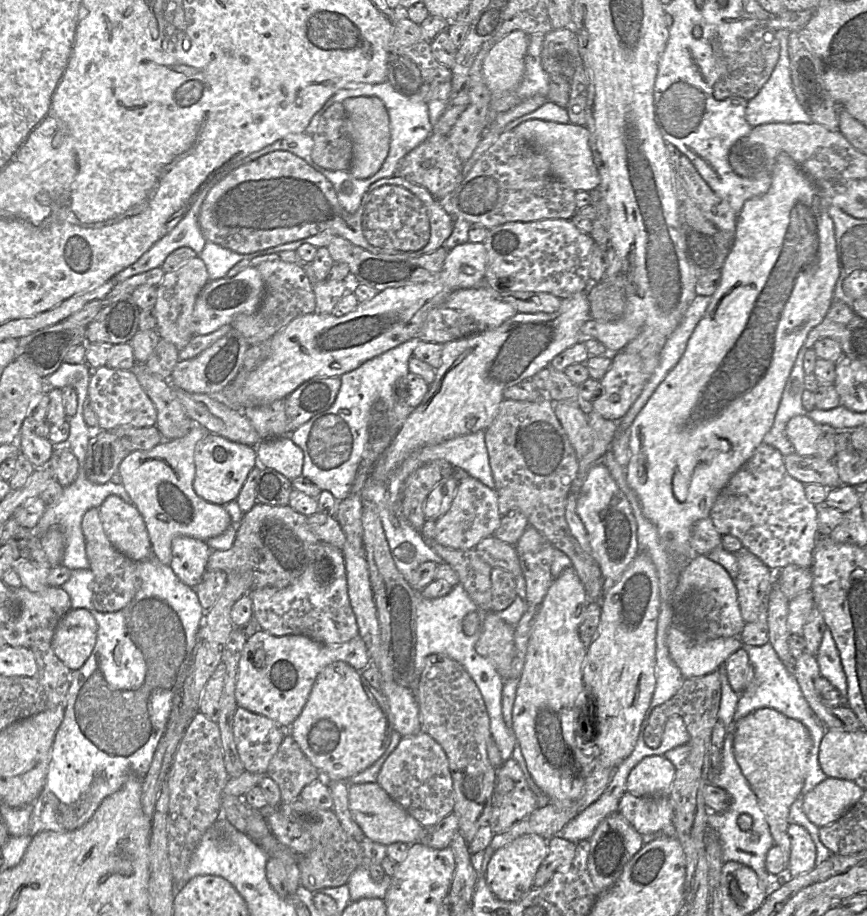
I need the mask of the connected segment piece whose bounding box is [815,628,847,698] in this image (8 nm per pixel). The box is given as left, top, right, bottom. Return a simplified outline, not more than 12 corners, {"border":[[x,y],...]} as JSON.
{"border":[[823,631],[815,657],[820,676],[845,698],[847,677],[836,643]]}

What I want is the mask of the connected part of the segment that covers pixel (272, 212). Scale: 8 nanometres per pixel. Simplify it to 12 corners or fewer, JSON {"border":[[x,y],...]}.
{"border":[[288,151],[226,174],[199,226],[240,254],[331,233],[407,256],[447,196],[398,176],[347,212]]}

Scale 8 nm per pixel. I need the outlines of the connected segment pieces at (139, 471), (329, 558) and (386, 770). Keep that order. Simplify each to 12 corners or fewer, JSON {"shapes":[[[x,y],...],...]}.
{"shapes":[[[208,433],[130,452],[121,484],[145,521],[152,555],[173,538],[206,541],[234,525],[193,489]],[[315,545],[282,589],[253,589],[272,635],[343,644],[358,635],[343,551]],[[402,737],[377,783],[423,827],[454,812],[447,755]]]}

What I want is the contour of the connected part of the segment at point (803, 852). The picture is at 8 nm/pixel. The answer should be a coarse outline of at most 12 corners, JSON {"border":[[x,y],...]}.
{"border":[[790,823],[787,877],[816,867],[816,845],[801,825]]}

